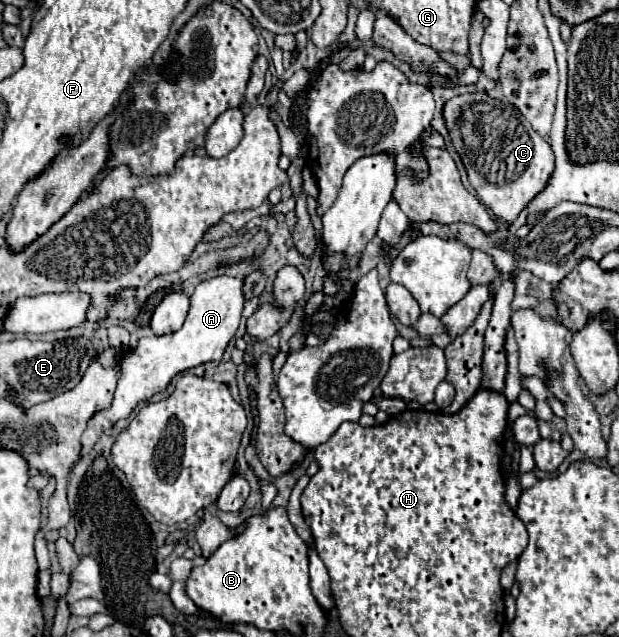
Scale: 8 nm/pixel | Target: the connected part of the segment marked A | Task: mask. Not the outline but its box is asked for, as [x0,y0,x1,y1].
[80,276,244,458]

